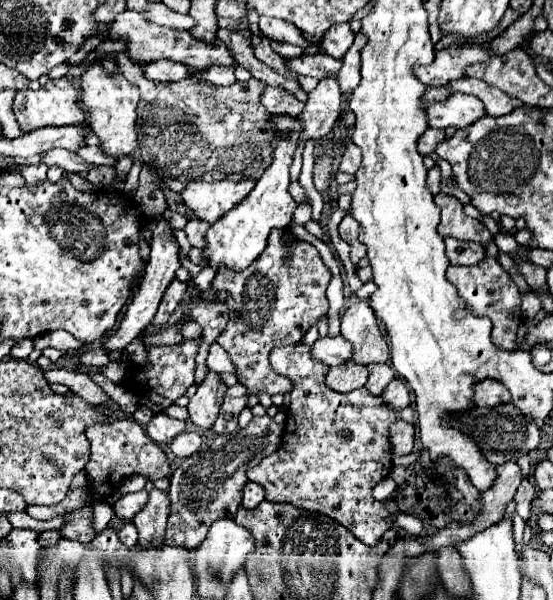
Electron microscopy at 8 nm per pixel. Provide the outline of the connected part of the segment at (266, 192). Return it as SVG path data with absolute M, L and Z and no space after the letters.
M271 116L271 122L277 126L277 130L285 132L281 140L273 140L273 162L263 172L263 176L257 180L255 188L249 192L249 196L237 206L235 210L227 212L219 222L215 222L207 232L207 258L209 264L217 270L219 266L229 266L233 270L247 268L267 246L267 236L273 228L285 228L289 226L293 212L297 208L295 200L289 194L289 166L293 162L293 154L297 148L297 138L301 124L297 118L289 116Z

